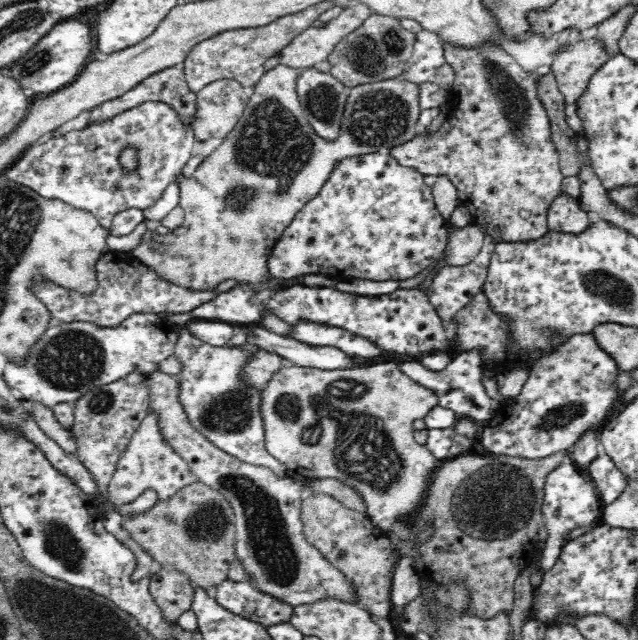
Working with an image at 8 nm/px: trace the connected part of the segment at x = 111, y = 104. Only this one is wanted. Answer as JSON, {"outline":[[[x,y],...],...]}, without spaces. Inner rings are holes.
{"outline":[[[179,63],[172,67],[165,68],[161,72],[155,72],[149,75],[145,80],[137,84],[136,88],[131,88],[125,94],[115,97],[113,100],[105,101],[103,104],[96,106],[91,110],[88,117],[89,124],[98,125],[111,117],[117,116],[119,113],[125,112],[127,109],[133,108],[145,101],[163,101],[169,103],[177,112],[181,112],[181,116],[193,116],[195,114],[195,95],[188,88],[186,76],[184,75],[183,64]]]}

